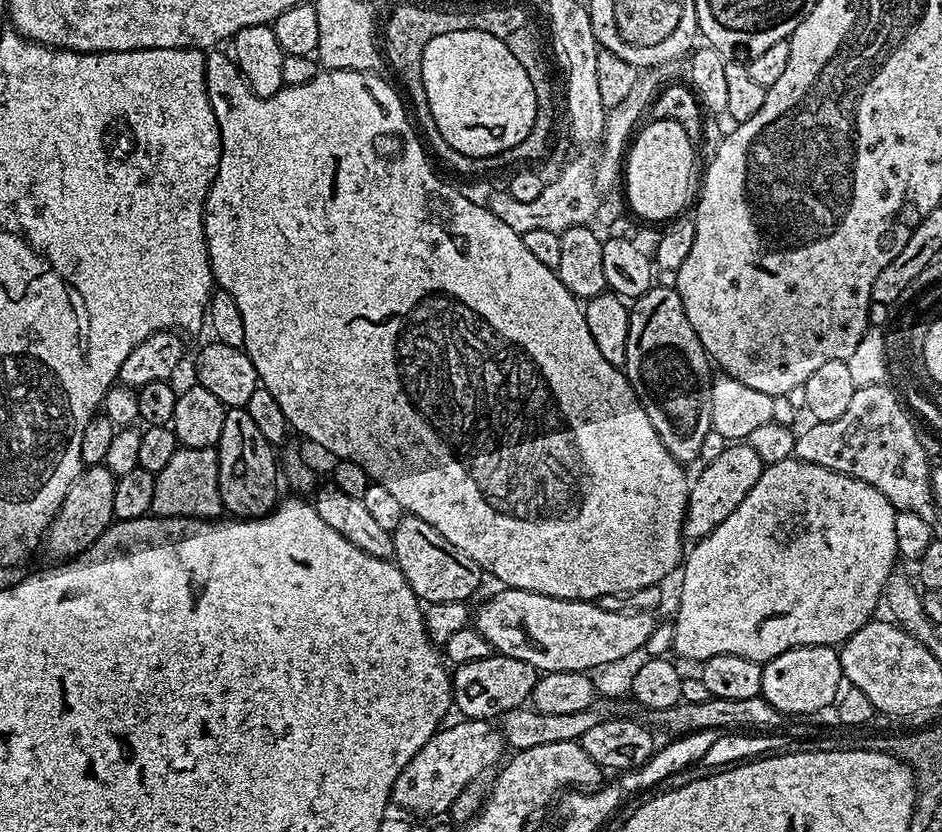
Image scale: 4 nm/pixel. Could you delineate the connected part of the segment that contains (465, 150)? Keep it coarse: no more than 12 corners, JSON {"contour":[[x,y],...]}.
{"contour":[[479,28],[430,38],[426,102],[462,154],[536,121],[526,70]]}

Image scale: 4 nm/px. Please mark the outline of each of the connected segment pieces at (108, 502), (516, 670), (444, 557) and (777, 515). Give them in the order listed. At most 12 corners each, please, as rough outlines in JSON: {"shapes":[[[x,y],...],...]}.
{"shapes":[[[81,471],[44,534],[53,561],[80,555],[114,523],[116,478]],[[493,654],[455,665],[455,711],[492,720],[531,697],[538,673]],[[405,515],[392,560],[417,600],[471,601],[482,569]],[[769,464],[683,557],[672,647],[839,646],[898,564],[896,507]]]}

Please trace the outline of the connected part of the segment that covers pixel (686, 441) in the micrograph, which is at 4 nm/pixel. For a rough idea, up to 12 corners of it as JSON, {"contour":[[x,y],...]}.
{"contour":[[675,287],[631,305],[622,371],[691,465],[714,368]]}

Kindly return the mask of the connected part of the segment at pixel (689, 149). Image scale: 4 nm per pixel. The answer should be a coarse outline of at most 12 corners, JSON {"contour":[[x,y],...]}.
{"contour":[[652,120],[626,152],[641,221],[687,209],[697,149],[678,122]]}

